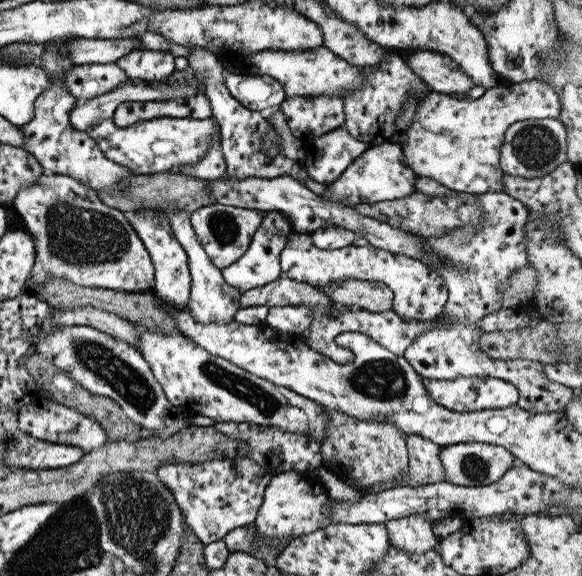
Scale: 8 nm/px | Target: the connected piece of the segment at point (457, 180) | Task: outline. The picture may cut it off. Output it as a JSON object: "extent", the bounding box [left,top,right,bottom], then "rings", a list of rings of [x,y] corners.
{"extent":[401,79,561,194],"rings":[[[535,79],[523,81],[518,84],[512,82],[510,88],[494,86],[486,90],[482,97],[473,101],[458,101],[448,94],[440,94],[431,90],[426,99],[419,102],[415,109],[412,123],[404,130],[401,139],[401,148],[405,162],[409,168],[419,177],[429,177],[441,183],[448,189],[460,193],[480,194],[502,192],[503,171],[499,166],[501,145],[505,138],[506,130],[517,121],[525,119],[554,119],[560,113],[561,102],[558,94],[552,90],[552,86]]]}

